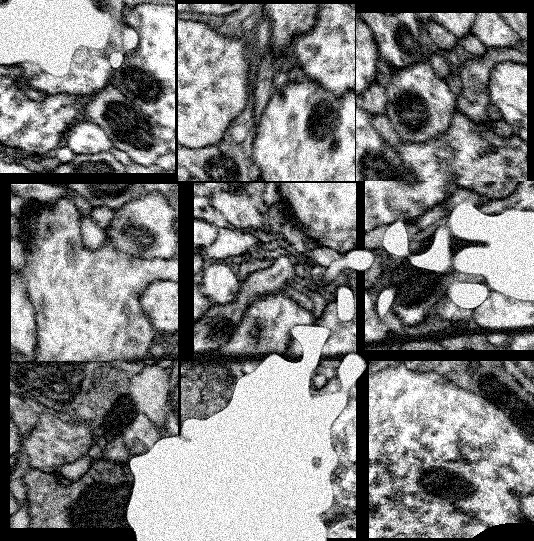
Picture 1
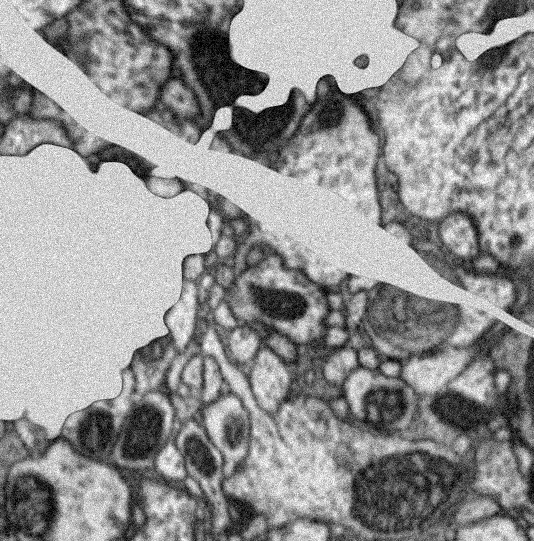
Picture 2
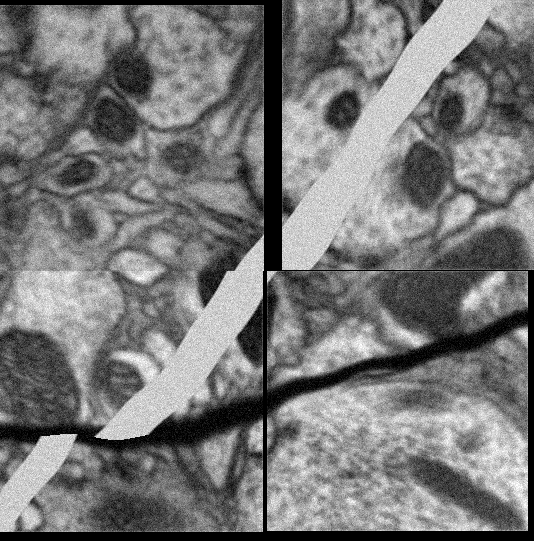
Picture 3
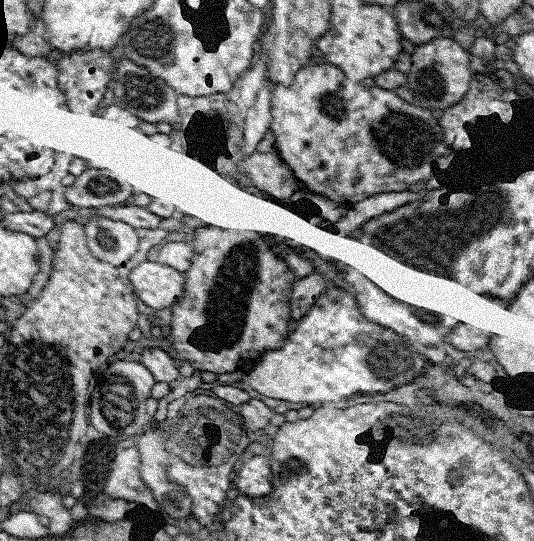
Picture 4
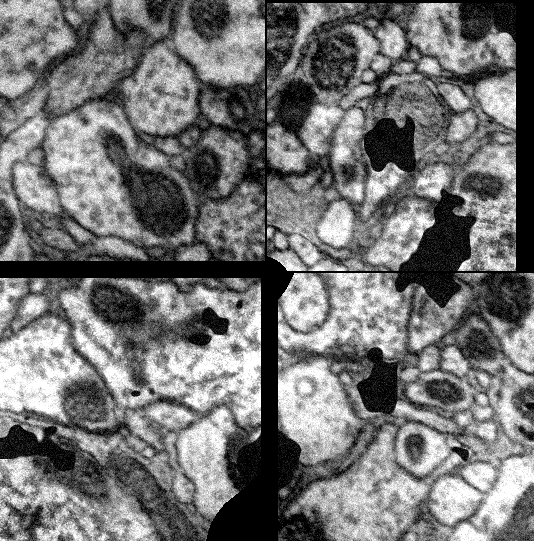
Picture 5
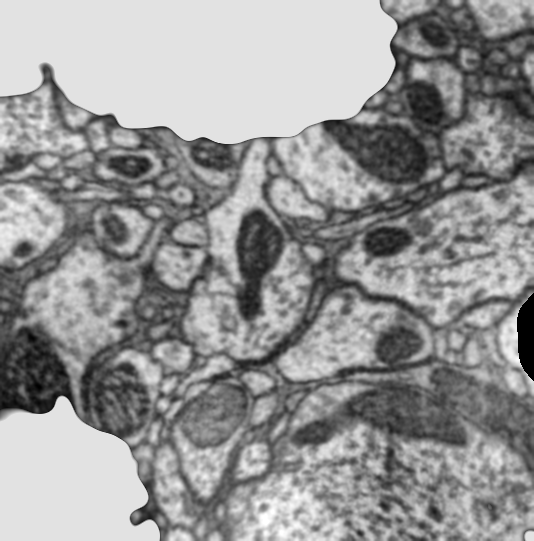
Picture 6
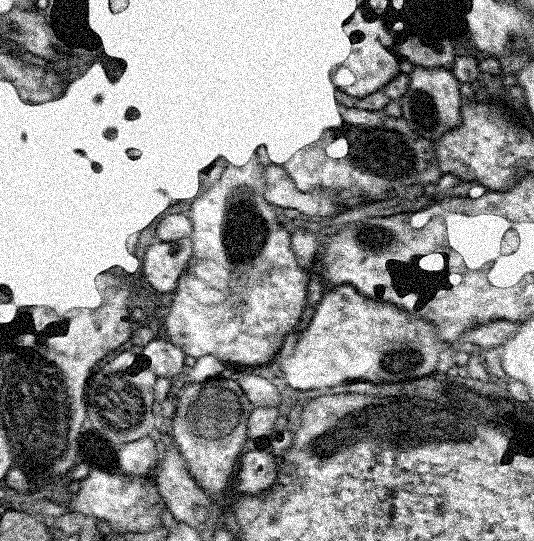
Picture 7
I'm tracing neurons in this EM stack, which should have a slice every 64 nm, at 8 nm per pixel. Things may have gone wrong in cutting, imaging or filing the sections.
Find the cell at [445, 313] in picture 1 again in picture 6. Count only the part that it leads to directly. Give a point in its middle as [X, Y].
[489, 314]

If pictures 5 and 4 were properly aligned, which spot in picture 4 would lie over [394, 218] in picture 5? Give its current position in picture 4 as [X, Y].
[232, 525]

